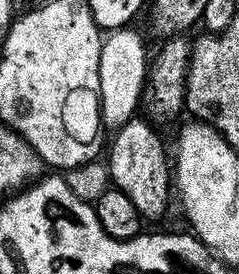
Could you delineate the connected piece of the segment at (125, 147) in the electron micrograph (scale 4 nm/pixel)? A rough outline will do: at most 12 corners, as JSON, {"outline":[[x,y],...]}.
{"outline":[[148,119],[107,144],[109,179],[142,218],[171,194],[171,160]]}

